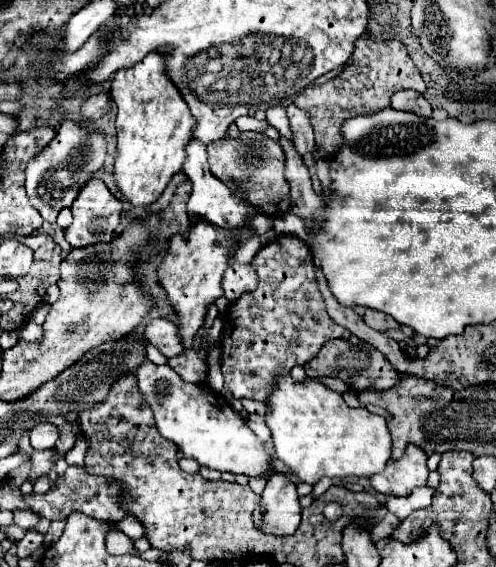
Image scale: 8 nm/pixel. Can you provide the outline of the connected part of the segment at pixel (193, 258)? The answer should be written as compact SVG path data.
M199 218L189 228L189 236L175 236L171 240L165 258L157 268L159 284L163 286L173 312L179 316L177 334L185 348L193 346L195 334L199 332L199 328L203 328L207 306L215 302L219 296L223 296L221 278L225 268L229 266L227 260L231 248L231 240L227 240L227 234L227 230Z

